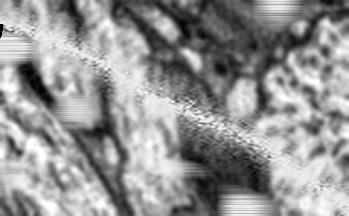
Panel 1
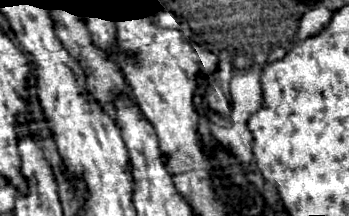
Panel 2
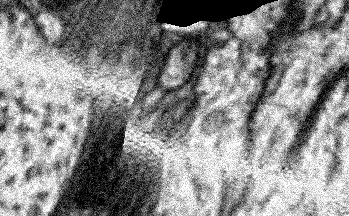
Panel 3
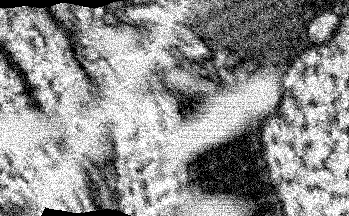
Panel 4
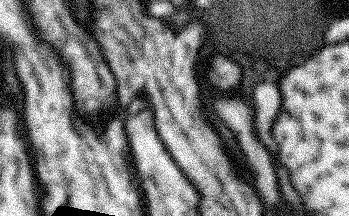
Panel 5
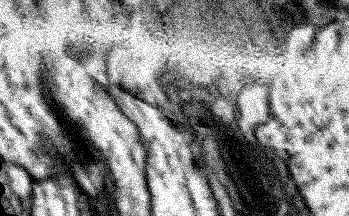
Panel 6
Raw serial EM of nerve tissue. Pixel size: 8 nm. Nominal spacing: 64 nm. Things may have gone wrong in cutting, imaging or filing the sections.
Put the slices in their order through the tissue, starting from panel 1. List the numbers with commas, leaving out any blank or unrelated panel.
1, 3, 4, 6, 2, 5

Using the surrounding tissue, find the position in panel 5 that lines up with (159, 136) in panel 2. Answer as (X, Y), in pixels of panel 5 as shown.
(154, 104)

